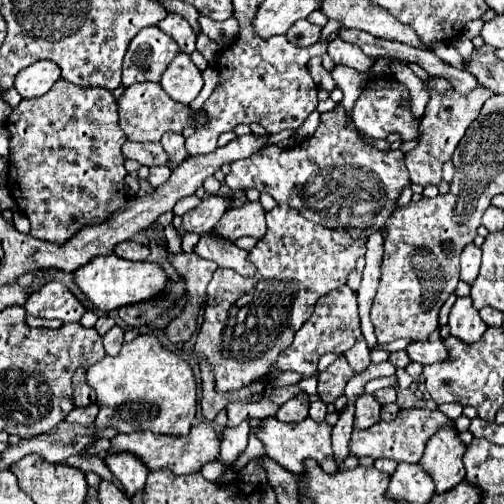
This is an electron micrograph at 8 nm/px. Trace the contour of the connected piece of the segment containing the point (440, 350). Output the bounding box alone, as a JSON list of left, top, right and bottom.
[406,342,448,366]

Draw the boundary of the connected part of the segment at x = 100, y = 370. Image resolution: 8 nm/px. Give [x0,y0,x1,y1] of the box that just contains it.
[88,334,196,436]

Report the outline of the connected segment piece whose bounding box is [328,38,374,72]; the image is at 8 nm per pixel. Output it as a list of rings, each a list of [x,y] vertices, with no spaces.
[[[334,38],[328,44],[328,56],[334,60],[334,64],[350,66],[350,68],[354,68],[358,72],[366,72],[374,64],[374,60],[364,56],[364,52],[358,46],[348,44],[342,38]]]

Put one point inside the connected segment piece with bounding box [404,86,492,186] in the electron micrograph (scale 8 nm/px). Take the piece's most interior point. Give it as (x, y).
(447, 117)

